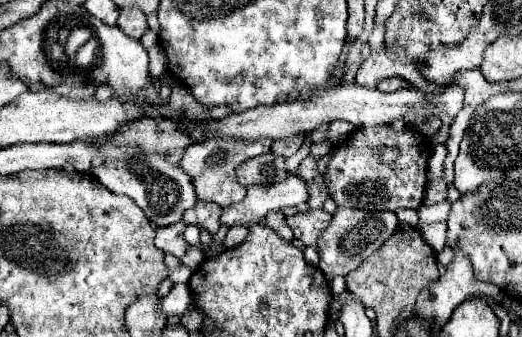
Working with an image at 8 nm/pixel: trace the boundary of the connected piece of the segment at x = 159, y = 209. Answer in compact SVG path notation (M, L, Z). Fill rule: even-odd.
M130 150L130 156L124 158L124 162L104 162L100 166L94 166L90 174L114 194L132 198L142 208L146 218L156 226L170 226L180 222L182 214L198 202L192 178L178 164L170 164L168 156L164 154Z

